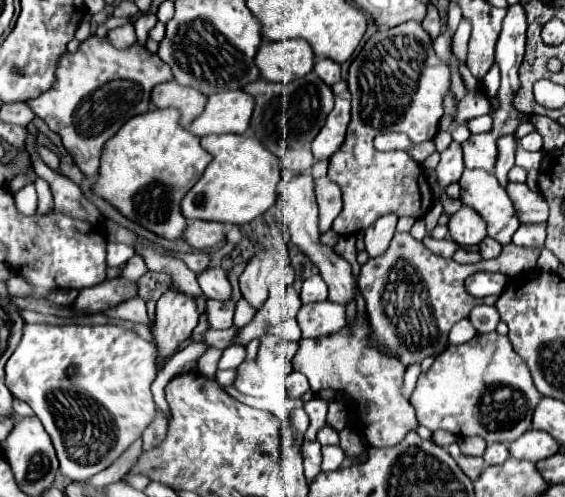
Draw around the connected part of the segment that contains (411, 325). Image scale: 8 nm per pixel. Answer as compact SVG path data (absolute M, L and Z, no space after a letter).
M396 232L390 248L376 258L368 258L362 266L358 286L366 300L366 312L374 330L374 340L396 354L402 364L410 366L422 362L426 356L438 356L448 346L450 328L468 318L476 304L494 304L496 296L474 298L466 292L464 280L476 272L502 272L504 276L518 276L536 268L538 252L508 244L494 260L482 260L478 264L458 264L454 260L442 260L432 254L410 232Z

